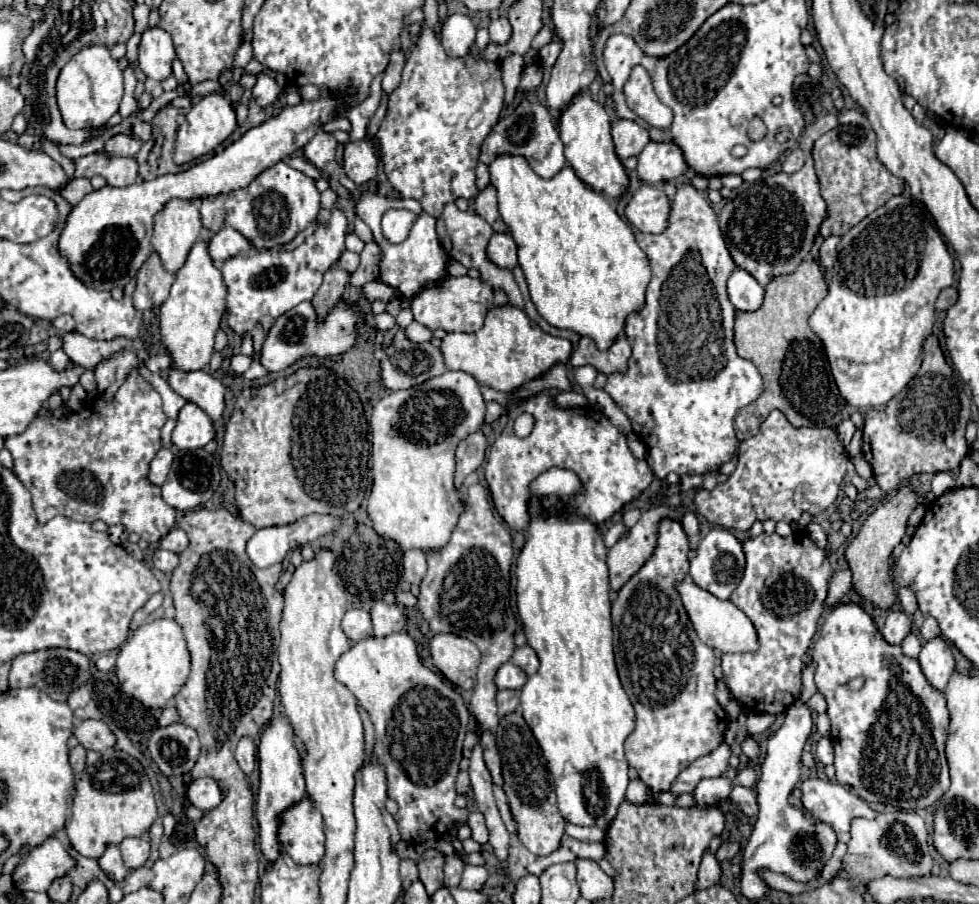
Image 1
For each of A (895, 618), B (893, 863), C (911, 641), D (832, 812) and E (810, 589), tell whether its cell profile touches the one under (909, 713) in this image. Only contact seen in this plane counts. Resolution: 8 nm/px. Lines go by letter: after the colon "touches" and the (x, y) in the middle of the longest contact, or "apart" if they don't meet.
A: touches (887, 641)
B: touches (904, 810)
C: touches (906, 655)
D: touches (854, 793)
E: touches (816, 631)

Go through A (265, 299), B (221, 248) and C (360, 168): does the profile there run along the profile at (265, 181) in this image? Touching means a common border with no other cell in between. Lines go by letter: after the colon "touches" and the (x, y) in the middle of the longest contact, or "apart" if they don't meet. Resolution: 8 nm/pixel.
A: touches (266, 248)
B: touches (242, 235)
C: apart

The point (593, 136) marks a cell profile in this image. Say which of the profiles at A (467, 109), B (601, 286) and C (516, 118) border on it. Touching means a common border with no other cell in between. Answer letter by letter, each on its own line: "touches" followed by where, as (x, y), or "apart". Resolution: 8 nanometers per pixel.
A: apart
B: touches (588, 184)
C: touches (560, 141)

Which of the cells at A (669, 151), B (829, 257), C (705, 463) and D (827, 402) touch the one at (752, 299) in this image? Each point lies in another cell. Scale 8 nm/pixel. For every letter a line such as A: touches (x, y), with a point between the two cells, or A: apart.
A: apart
B: apart
C: touches (726, 290)
D: touches (755, 309)

